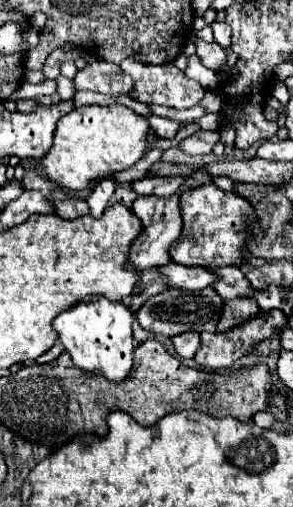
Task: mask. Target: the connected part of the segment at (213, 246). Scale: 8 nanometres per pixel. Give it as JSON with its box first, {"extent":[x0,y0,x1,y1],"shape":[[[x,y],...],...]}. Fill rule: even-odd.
{"extent":[171,184,251,266],"shape":[[[215,184],[199,186],[181,194],[183,206],[183,236],[171,246],[171,260],[183,266],[241,266],[249,262],[247,224],[251,224],[251,204],[235,192],[225,192]]]}

